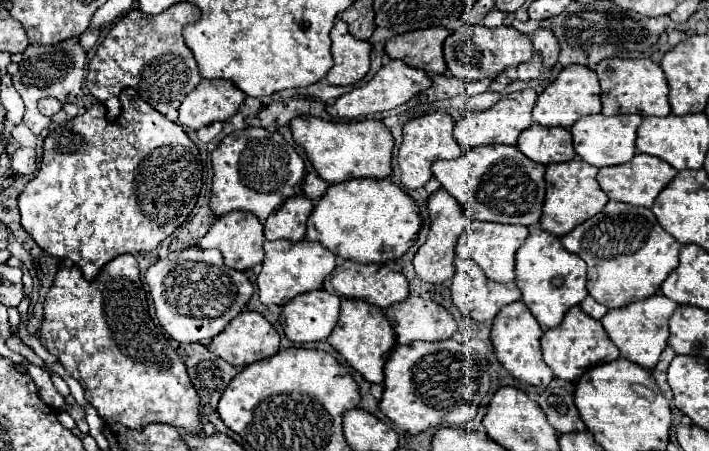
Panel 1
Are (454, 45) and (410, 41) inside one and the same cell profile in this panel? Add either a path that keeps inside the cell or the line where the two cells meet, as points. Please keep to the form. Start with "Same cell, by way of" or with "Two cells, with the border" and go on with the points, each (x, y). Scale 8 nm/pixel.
Two cells, with the border (448, 73), (448, 68), (443, 54), (443, 46), (445, 40), (447, 39), (447, 36), (449, 36), (449, 34), (451, 33)

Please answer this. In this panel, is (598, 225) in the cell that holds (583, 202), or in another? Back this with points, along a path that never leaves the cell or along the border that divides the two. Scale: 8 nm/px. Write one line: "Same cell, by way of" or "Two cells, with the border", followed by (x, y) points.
Two cells, with the border (560, 237), (572, 232), (573, 228), (585, 223), (585, 220), (596, 216), (603, 210), (605, 204), (610, 199)

